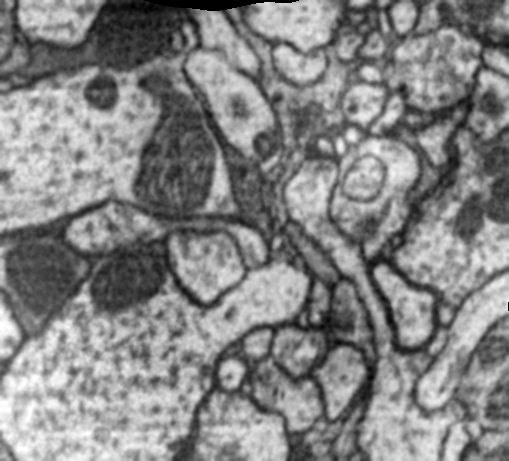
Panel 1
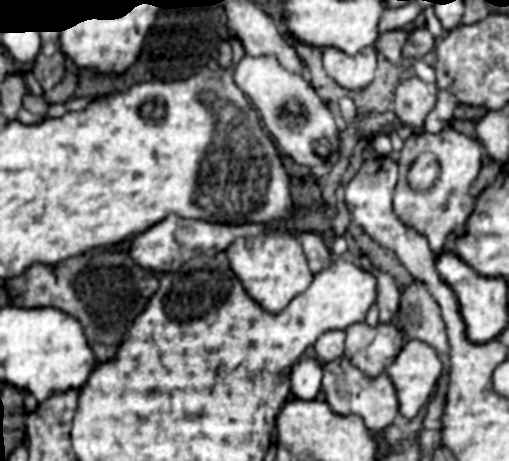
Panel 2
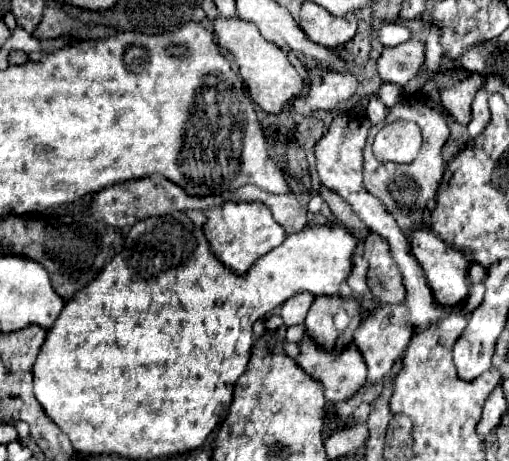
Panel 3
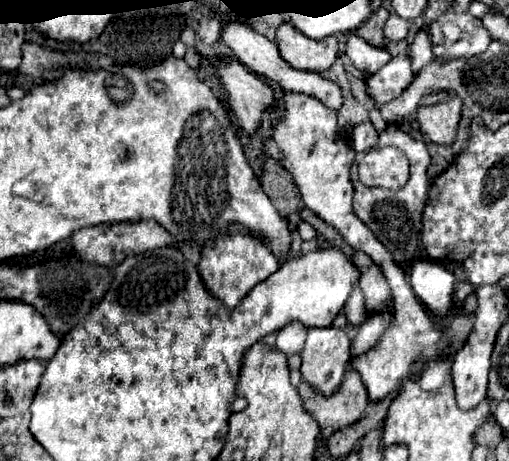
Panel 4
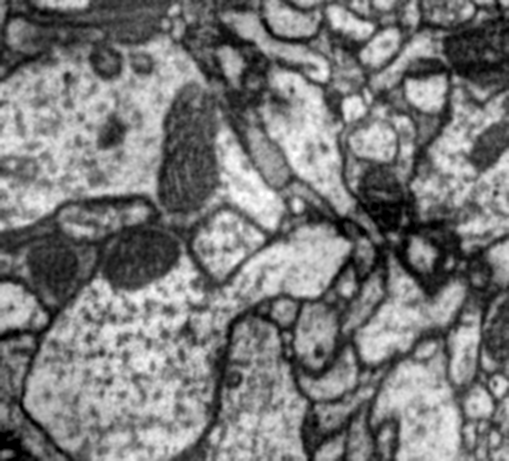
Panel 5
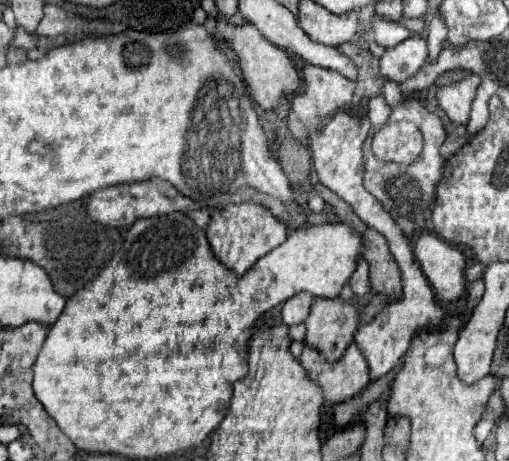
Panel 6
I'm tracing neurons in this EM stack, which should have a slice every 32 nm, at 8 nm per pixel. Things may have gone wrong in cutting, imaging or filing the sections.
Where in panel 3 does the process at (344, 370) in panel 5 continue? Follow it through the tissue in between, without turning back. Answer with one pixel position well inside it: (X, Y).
(343, 377)

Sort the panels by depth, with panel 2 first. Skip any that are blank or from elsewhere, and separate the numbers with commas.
2, 1, 3, 6, 4, 5

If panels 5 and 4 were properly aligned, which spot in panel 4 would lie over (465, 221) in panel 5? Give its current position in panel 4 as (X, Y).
(475, 251)

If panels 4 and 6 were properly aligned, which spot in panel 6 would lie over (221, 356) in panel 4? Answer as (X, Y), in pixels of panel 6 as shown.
(226, 324)

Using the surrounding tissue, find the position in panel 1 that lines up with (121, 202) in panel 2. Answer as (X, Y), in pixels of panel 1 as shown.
(60, 183)

